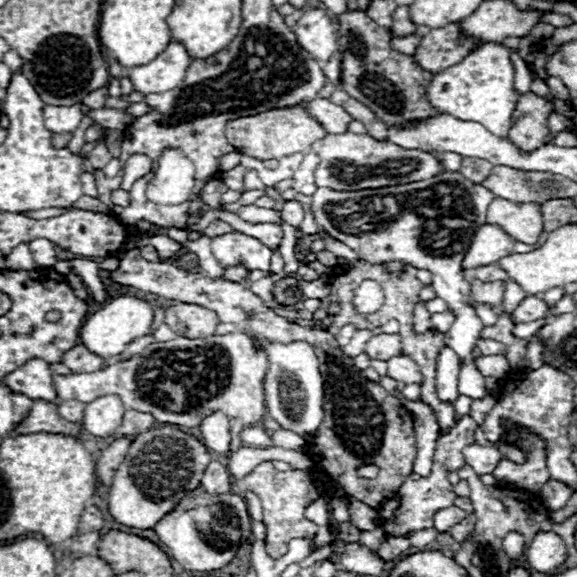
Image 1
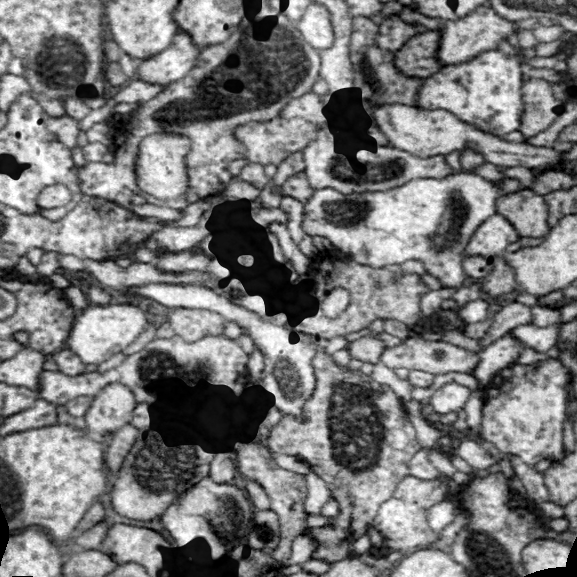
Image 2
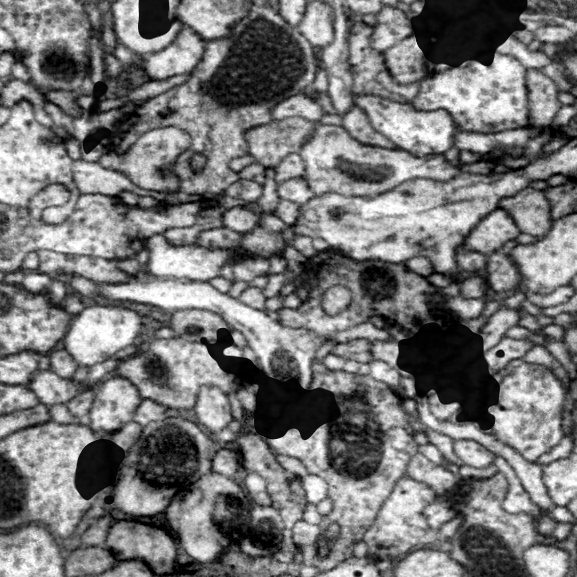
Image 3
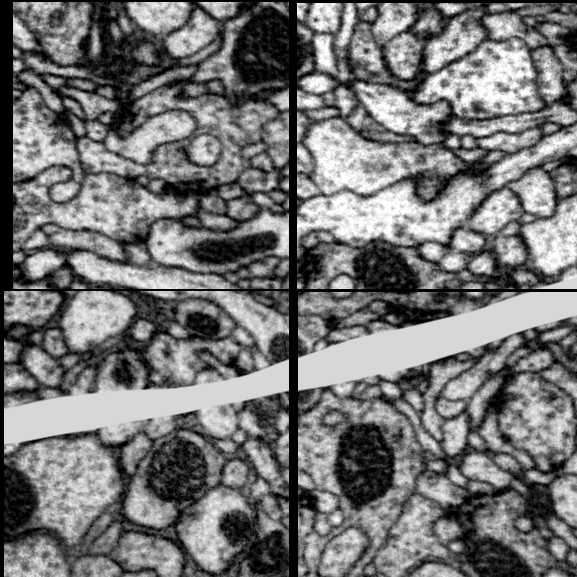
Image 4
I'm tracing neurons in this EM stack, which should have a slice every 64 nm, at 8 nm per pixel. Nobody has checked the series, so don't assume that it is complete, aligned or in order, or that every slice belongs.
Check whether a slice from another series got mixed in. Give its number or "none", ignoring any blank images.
none

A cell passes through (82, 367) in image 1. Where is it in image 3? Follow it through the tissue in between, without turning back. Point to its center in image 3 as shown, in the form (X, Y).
(59, 361)

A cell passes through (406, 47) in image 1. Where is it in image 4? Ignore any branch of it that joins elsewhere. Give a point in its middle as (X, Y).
(395, 15)

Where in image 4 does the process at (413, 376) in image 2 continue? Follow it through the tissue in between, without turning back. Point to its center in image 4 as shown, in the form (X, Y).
(451, 408)

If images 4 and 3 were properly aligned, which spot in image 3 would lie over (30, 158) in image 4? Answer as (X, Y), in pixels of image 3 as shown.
(22, 179)

